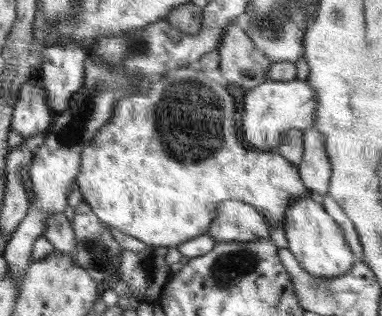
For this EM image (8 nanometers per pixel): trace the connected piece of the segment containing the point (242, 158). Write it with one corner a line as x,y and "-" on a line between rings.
192,65
169,71
159,79
153,80
144,92
137,92
131,94
128,98
121,98
114,106
114,115
107,121
107,124
104,124
95,133
93,140
83,147
82,153
80,154
80,172
76,177
76,182
79,185
84,202
91,207
91,210
98,216
101,222
113,228
118,228
123,234
137,238
137,240
141,240
141,242
153,248
157,246
177,246
186,240
191,240
196,236
207,233
207,229
211,226
215,216
217,216
221,203
231,199
241,200
245,204
250,204
257,208
264,216
269,228
271,225
277,228
283,227
285,213
290,207
290,204
294,203
295,199
303,199
312,195
303,184
296,166
290,160
284,159
279,154
273,154
271,151
258,152
247,150
243,147
243,144
237,138
236,130
238,122
234,118
237,114
236,104
233,97
227,92
226,87
209,79
205,75
205,70
197,70

